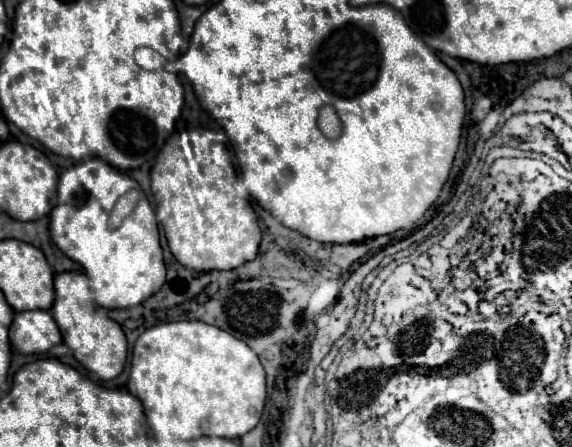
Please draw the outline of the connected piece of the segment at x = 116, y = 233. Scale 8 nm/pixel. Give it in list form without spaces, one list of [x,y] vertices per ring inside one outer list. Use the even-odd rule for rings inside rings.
[[[91,157],[64,169],[58,186],[59,203],[51,211],[49,225],[51,239],[69,259],[85,269],[93,301],[103,309],[125,309],[157,293],[165,283],[165,263],[159,245],[159,227],[147,197],[141,193],[135,211],[131,211],[121,225],[109,225],[109,215],[117,199],[131,189],[139,189],[139,185],[103,159]]]

